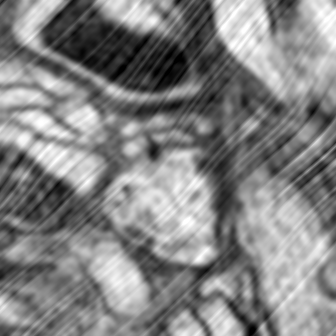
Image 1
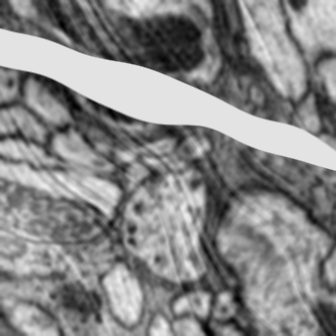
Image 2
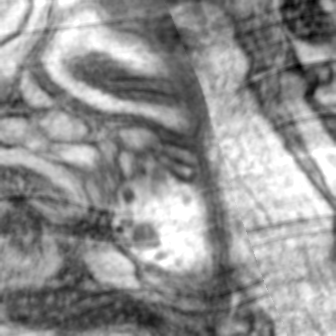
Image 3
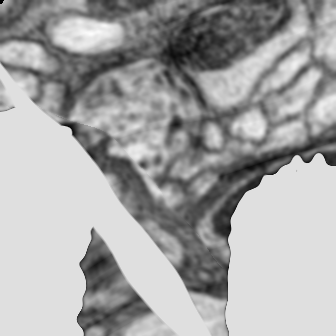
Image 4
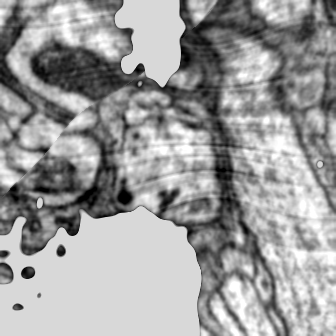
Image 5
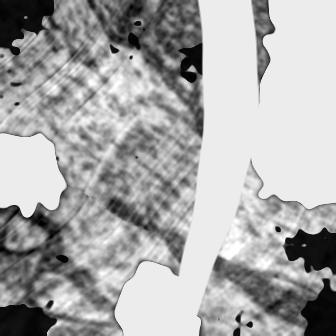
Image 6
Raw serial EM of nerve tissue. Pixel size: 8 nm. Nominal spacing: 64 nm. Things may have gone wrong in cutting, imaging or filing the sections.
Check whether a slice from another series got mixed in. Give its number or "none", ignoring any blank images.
6

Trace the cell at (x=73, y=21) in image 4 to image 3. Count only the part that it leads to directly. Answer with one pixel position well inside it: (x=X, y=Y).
(x=113, y=269)

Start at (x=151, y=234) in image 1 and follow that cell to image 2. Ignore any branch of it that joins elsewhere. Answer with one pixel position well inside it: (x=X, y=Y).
(x=167, y=221)

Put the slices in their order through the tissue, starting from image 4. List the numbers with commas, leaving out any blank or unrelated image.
4, 2, 1, 5, 3

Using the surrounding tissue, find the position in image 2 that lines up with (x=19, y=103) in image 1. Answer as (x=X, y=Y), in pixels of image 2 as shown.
(x=5, y=130)

